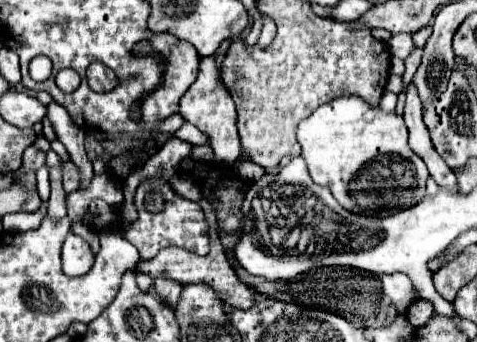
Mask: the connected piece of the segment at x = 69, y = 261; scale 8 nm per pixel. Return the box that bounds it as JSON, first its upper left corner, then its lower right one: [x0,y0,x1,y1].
[61,230,93,276]

